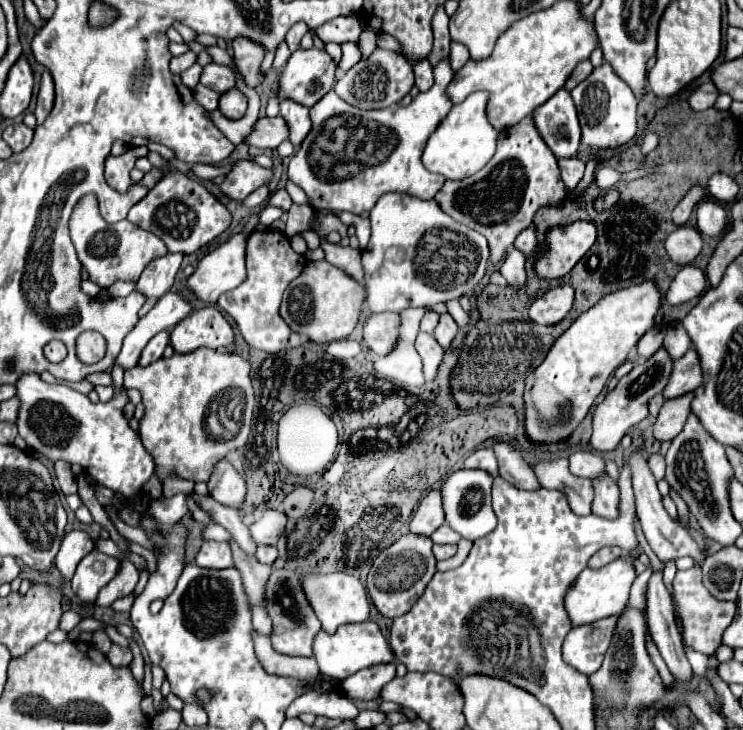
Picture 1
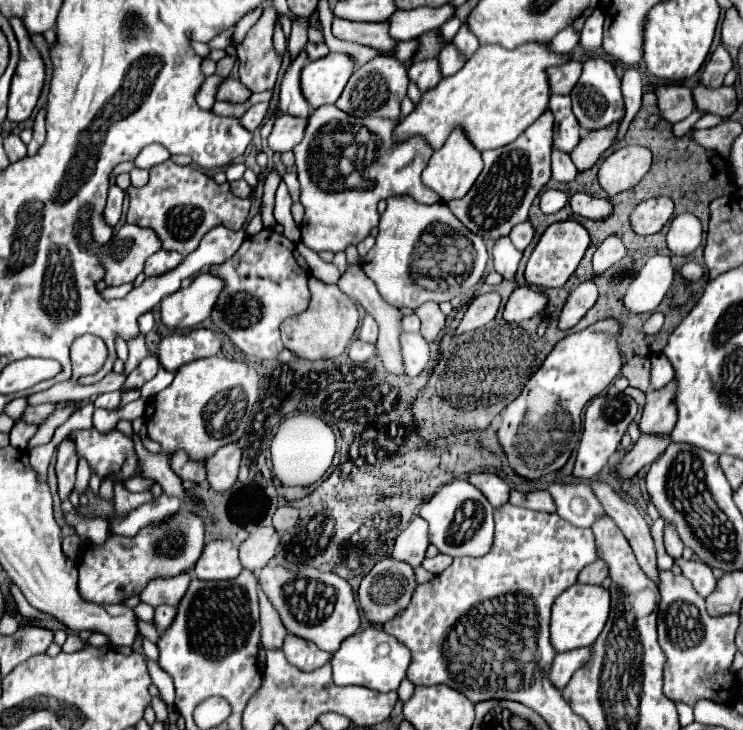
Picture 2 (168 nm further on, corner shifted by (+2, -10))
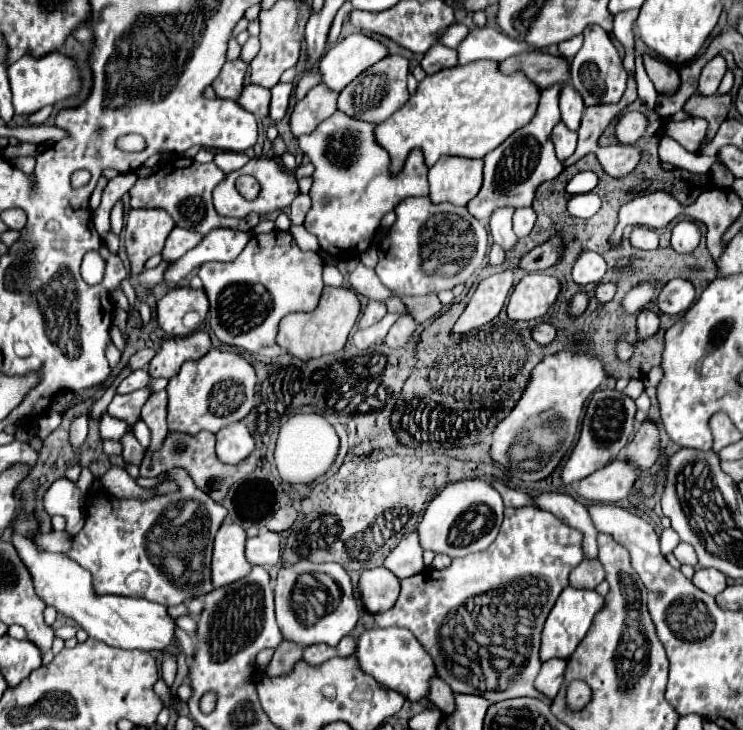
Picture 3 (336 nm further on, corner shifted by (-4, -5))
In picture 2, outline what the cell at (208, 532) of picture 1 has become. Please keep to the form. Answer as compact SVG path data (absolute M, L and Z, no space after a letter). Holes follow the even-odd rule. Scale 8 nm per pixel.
M271 526L259 528L239 546L239 560L247 570L253 572L261 570L275 556L277 546L279 546L279 534L275 532L275 528Z

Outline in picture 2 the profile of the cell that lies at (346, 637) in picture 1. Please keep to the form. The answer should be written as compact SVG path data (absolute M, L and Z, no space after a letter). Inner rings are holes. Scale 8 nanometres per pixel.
M367 628L359 630L353 636L349 636L341 648L333 654L331 666L333 666L333 680L337 686L365 686L377 692L391 692L397 690L401 680L405 678L405 672L411 664L409 648L405 648L397 638L389 636L383 630Z

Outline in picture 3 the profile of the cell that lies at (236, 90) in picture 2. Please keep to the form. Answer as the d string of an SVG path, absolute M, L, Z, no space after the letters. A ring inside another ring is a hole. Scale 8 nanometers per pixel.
M245 85L237 103L247 109L249 113L253 113L257 119L265 119L267 117L267 107L269 107L269 89L259 87L259 85Z

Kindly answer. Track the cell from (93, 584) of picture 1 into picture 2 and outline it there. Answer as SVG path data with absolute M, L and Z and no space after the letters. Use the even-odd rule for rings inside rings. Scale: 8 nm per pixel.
M177 512L161 522L149 524L133 538L109 536L103 544L85 548L79 562L79 592L85 600L95 604L125 602L133 594L139 596L155 578L173 578L177 574L191 572L203 552L203 544L205 524L203 518L193 512Z

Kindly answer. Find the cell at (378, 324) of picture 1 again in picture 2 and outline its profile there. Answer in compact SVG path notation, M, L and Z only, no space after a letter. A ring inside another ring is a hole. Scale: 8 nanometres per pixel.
M365 314L365 318L363 318L363 324L359 328L359 338L365 340L365 342L377 340L377 322L369 314Z

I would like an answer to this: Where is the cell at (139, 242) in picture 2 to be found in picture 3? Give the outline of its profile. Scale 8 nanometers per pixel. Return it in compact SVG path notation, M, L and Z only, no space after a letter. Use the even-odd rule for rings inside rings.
M133 209L125 221L125 249L131 263L131 275L139 275L145 261L161 253L163 243L175 223L165 211Z

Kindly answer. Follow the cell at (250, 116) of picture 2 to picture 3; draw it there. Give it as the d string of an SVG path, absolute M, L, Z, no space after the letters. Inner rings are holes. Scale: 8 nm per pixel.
M277 83L271 89L271 105L269 105L269 115L267 115L271 121L283 119L283 115L287 111L287 105L289 105L291 91L293 91L291 83Z

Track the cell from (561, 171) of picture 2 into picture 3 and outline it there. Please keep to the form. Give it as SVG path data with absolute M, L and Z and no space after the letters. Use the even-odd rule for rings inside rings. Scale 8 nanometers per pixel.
M559 123L551 135L555 151L557 151L557 159L563 163L565 159L569 159L577 147L577 133L569 131L563 123Z

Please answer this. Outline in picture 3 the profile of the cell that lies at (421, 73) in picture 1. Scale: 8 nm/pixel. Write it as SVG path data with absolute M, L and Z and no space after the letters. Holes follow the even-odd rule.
M435 43L435 47L431 47L423 61L421 61L421 67L427 75L433 75L441 69L447 69L447 67L455 67L457 65L457 51L455 49L449 49L441 43Z

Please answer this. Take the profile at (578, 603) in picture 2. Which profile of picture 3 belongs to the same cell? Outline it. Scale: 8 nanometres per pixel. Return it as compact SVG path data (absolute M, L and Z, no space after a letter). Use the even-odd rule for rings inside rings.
M567 587L559 595L555 607L551 609L545 629L543 629L543 647L541 647L541 659L553 659L553 657L571 657L571 653L579 647L579 643L585 639L589 629L593 627L593 619L599 611L605 607L605 597L599 595L595 589L575 589Z

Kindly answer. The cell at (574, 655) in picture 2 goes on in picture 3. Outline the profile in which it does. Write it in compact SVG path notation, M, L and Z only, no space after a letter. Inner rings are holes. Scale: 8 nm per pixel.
M549 659L543 663L539 677L535 679L535 687L539 687L539 691L543 691L547 697L555 697L561 683L563 683L563 675L567 669L567 659Z

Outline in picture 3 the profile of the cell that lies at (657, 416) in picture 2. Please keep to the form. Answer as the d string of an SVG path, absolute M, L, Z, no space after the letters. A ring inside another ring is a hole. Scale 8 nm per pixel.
M649 417L637 429L633 441L629 443L629 447L625 451L625 459L629 463L635 463L639 467L639 471L649 469L655 463L655 459L657 459L659 447L661 447L659 425L657 425L657 421L653 417Z

